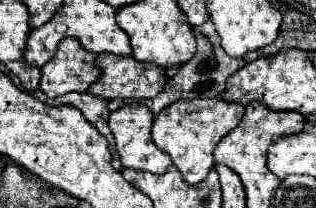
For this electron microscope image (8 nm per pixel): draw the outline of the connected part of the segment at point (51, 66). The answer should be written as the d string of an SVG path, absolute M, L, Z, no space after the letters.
M65 37L49 63L41 67L39 89L47 97L59 97L71 91L85 93L101 75L95 67L95 55L85 51L73 37Z

